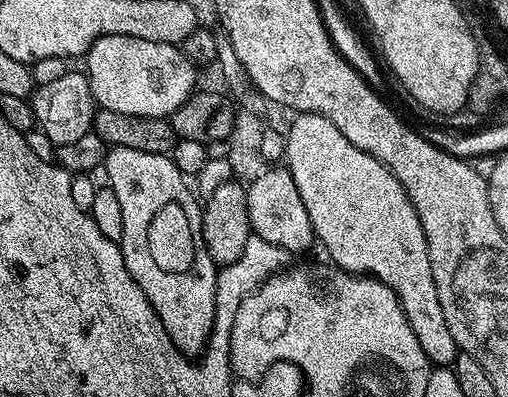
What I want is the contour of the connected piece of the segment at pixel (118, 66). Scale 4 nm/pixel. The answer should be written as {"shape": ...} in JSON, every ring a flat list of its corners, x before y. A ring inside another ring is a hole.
{"shape":[[102,34,87,51,85,61,87,61,85,73,87,79,91,81,91,91,96,103,102,109,112,110,118,114,170,119,175,110,181,108,181,104,185,104,185,100,197,90,197,85,195,86,196,63,192,62,173,42,141,40,137,36,124,34]]}

